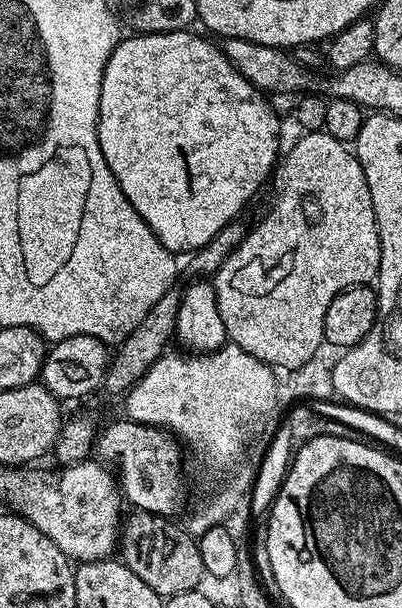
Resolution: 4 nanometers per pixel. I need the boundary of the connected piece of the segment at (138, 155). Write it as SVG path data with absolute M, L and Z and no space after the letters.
M180 30L171 32L157 32L155 34L135 33L132 39L127 37L120 38L119 43L113 49L113 53L109 57L109 61L105 65L105 77L101 81L101 101L99 102L99 144L101 145L101 153L105 157L105 161L109 165L109 169L113 173L113 177L117 181L117 185L121 189L121 193L125 193L125 197L129 201L129 205L133 205L133 209L137 209L137 213L141 213L141 217L145 221L145 225L149 225L149 229L153 229L153 233L157 237L157 241L161 241L161 245L165 245L165 249L169 249L172 253L190 253L201 249L209 241L213 241L213 237L217 233L221 233L221 229L225 229L227 223L232 223L234 219L240 218L244 213L243 206L254 197L259 191L259 186L266 179L272 178L273 172L277 166L277 160L281 155L281 147L279 151L279 119L275 116L275 111L270 107L268 96L264 92L258 91L249 81L245 81L245 77L241 77L241 73L237 73L237 69L233 69L233 65L229 61L229 57L225 57L222 46L210 43L210 38L202 39L199 35L194 35L194 30Z

